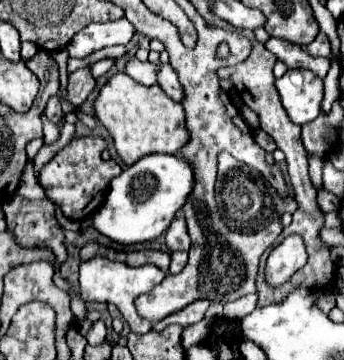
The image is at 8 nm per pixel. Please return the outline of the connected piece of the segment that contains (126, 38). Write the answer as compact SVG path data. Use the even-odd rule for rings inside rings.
M126 18L104 24L88 24L72 38L72 42L68 44L68 52L70 58L86 58L100 48L114 44L128 44L132 36L134 26Z

